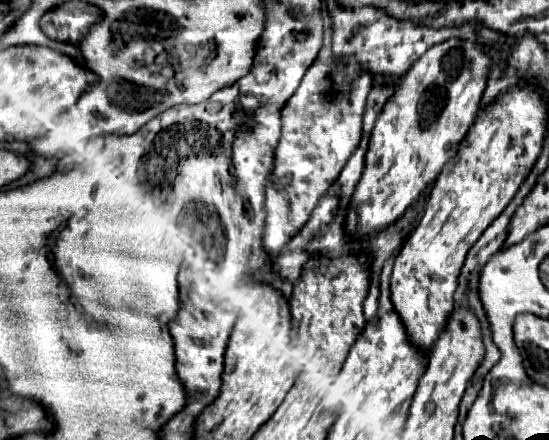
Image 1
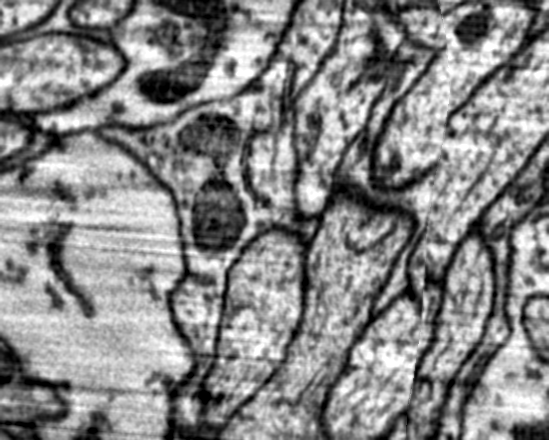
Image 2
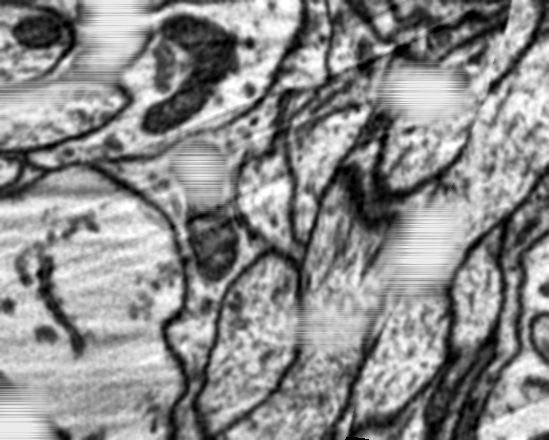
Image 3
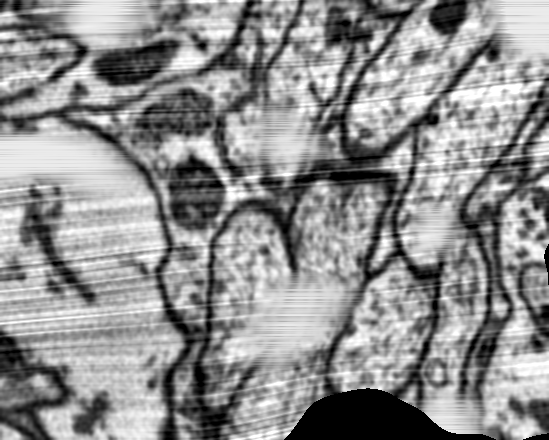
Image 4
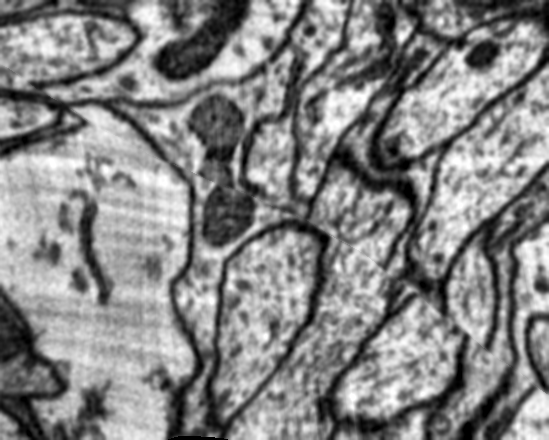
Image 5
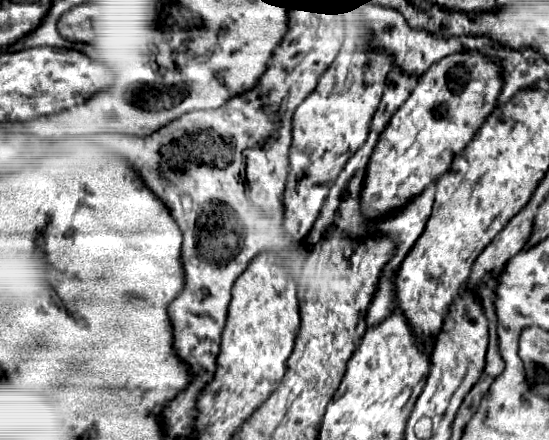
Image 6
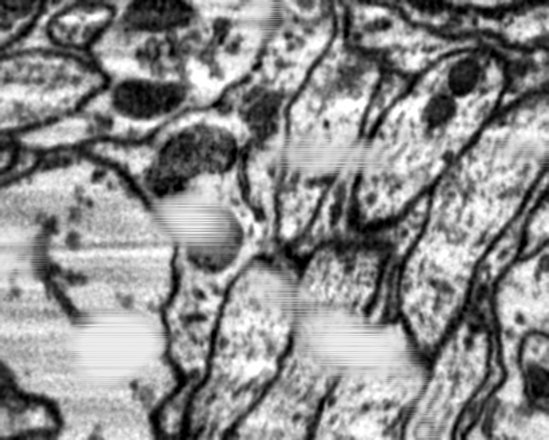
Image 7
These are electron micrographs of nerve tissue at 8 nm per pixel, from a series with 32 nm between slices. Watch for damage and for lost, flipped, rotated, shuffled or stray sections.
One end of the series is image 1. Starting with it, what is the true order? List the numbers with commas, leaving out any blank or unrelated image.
1, 7, 6, 4, 2, 5, 3

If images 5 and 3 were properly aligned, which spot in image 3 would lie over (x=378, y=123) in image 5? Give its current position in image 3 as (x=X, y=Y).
(x=370, y=154)

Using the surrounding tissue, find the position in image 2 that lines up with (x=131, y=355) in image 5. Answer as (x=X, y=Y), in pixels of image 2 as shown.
(x=130, y=365)

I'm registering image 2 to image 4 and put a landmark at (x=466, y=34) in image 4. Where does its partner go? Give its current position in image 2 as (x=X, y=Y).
(x=484, y=54)

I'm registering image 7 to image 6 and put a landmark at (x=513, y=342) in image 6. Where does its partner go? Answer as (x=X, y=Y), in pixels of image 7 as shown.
(x=516, y=350)

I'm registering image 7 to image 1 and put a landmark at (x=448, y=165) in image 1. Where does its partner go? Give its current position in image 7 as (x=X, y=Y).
(x=448, y=175)

